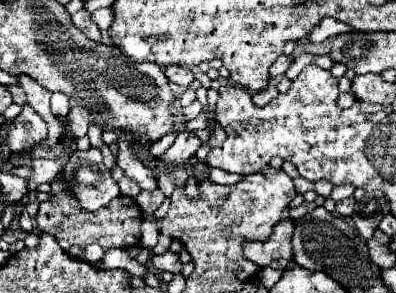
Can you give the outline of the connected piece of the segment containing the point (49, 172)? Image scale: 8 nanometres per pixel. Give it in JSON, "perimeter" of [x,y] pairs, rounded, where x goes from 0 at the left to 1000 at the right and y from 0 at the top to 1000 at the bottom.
{"perimeter":[[[144,536],[144,543],[83,543],[78,549],[78,597],[68,604],[68,645],[88,652],[104,625],[124,625],[159,570],[169,543]]]}

